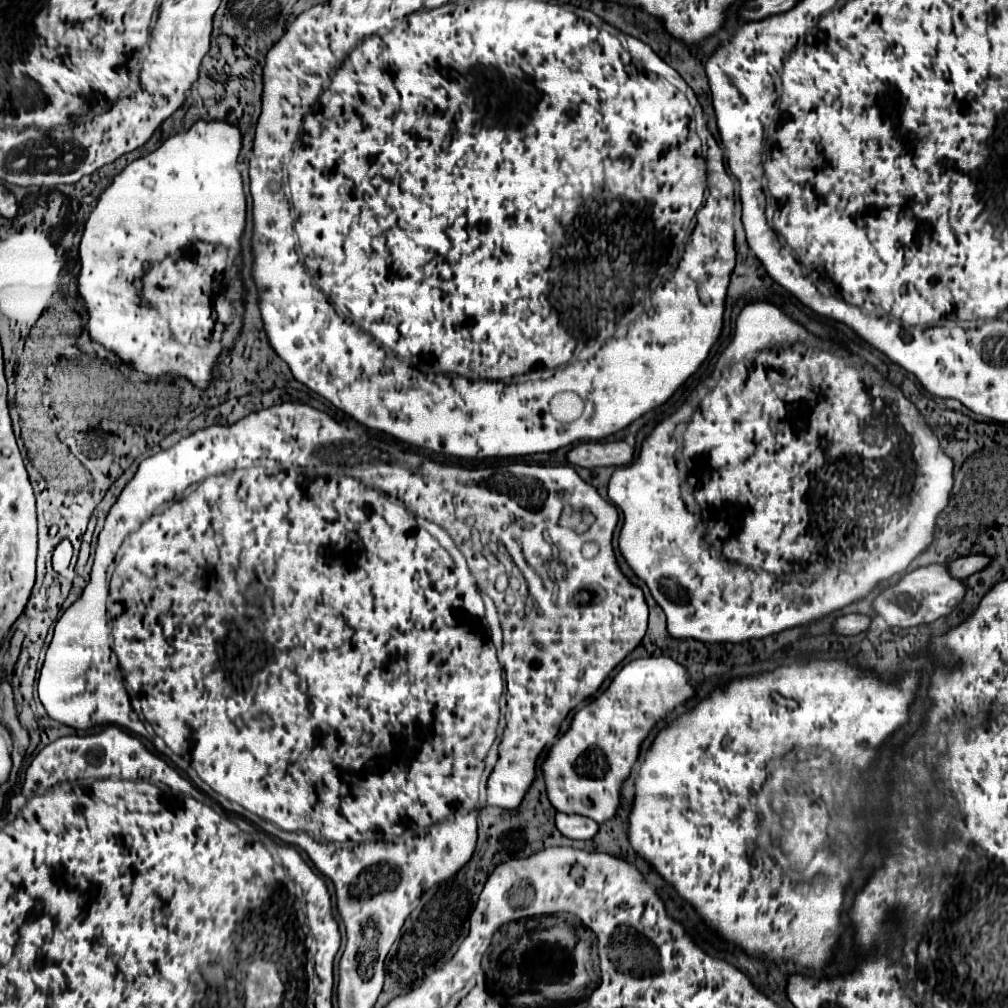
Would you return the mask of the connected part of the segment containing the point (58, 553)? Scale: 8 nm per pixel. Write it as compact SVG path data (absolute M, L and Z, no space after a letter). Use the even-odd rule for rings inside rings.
M62 540L56 548L54 548L54 554L52 554L52 566L56 572L64 572L70 564L70 558L72 558L72 544L70 540Z

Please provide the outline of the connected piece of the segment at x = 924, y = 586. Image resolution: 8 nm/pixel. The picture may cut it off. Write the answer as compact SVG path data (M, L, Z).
M930 564L926 568L912 570L894 586L884 588L880 596L874 600L874 608L878 616L886 620L888 626L912 628L912 626L930 624L942 616L948 616L964 600L966 596L964 592L966 592L966 586L962 584L962 580L950 574L946 564Z

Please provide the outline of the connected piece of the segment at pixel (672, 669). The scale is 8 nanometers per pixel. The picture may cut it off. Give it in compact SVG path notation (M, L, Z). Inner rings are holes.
M668 656L628 662L598 698L576 712L570 730L550 748L542 772L552 806L558 812L588 816L598 824L610 820L620 806L622 784L630 776L650 730L676 706L692 700L694 694L686 668ZM600 760L606 760L602 778Z

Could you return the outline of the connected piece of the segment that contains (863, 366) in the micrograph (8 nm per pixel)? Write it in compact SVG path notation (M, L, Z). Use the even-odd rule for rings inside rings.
M754 300L746 302L742 312L736 318L736 328L732 342L722 352L718 362L724 362L722 376L716 382L716 388L712 388L704 398L700 398L698 408L682 418L684 426L684 438L676 438L676 426L668 426L668 418L662 420L652 434L648 434L642 442L642 448L632 464L616 468L616 472L610 476L608 484L608 498L614 506L618 506L624 514L624 524L618 536L618 548L626 564L632 568L632 572L646 582L650 588L652 598L658 602L658 606L664 610L668 618L668 632L674 638L694 638L700 642L730 642L730 644L742 644L746 640L760 640L772 634L778 634L788 628L804 626L810 622L818 622L824 616L838 612L840 608L850 606L852 602L858 602L866 598L880 582L890 580L896 574L906 572L906 568L912 564L914 558L924 554L928 546L934 542L934 526L938 516L946 510L952 484L954 484L954 462L952 458L940 448L940 442L928 422L920 416L916 406L906 400L906 396L890 384L880 372L874 370L872 364L862 360L860 356L850 353L844 348L844 356L838 356L830 350L822 350L818 346L806 346L806 338L810 334L802 324L792 320L788 314L784 314L780 308L776 308L772 302L766 300ZM682 452L684 464L688 468L688 482L694 486L694 496L698 500L700 512L706 518L700 518L692 514L680 494L682 476L676 466L676 454ZM816 562L818 564L818 576L810 582L800 582L804 576L798 576L802 568Z

